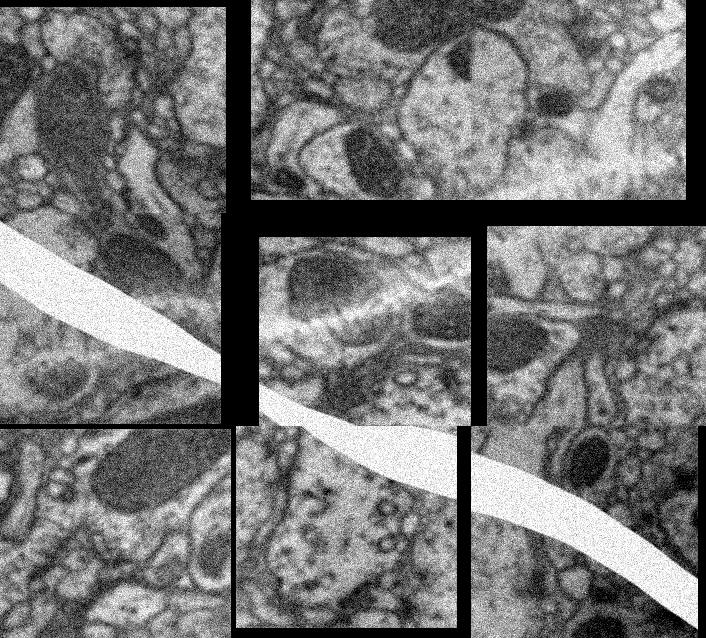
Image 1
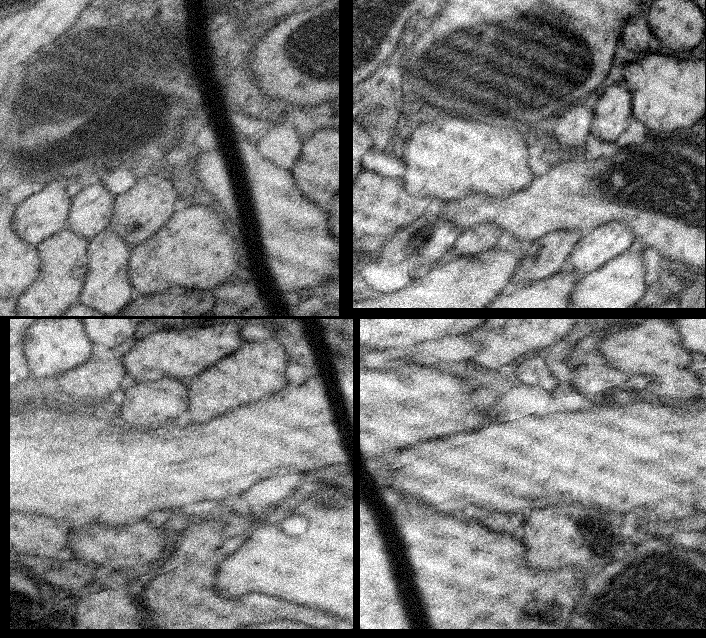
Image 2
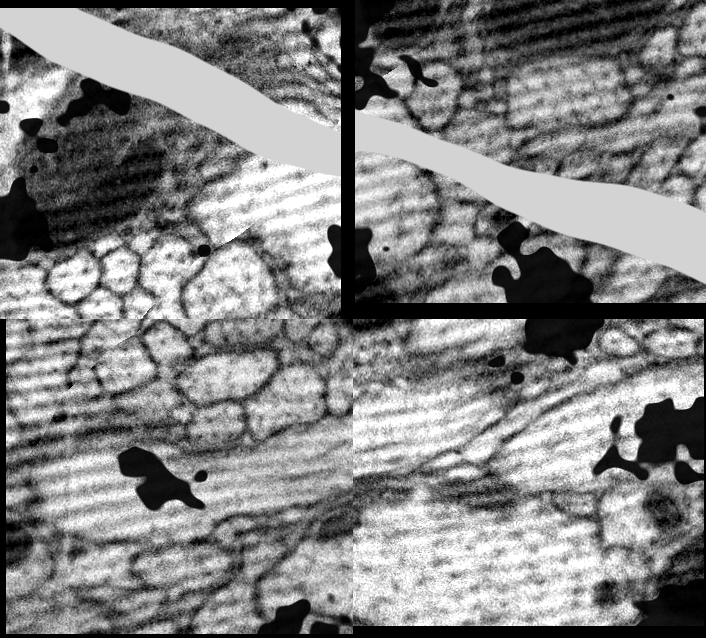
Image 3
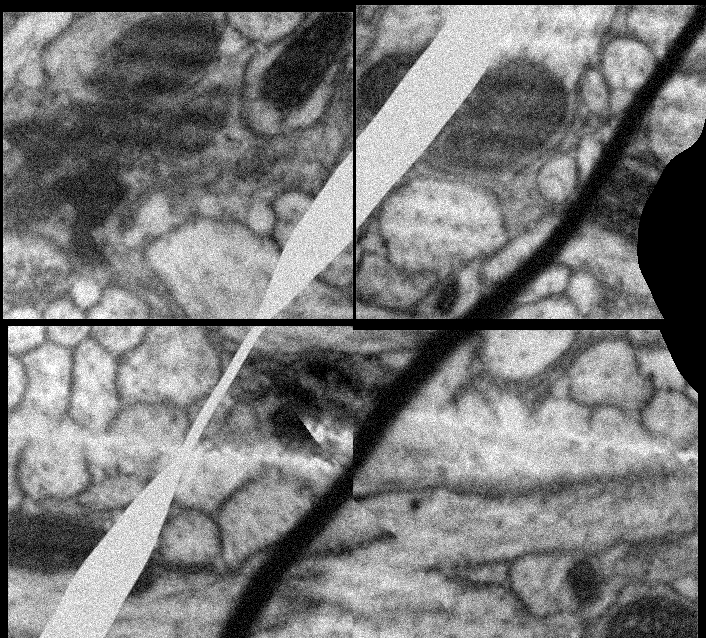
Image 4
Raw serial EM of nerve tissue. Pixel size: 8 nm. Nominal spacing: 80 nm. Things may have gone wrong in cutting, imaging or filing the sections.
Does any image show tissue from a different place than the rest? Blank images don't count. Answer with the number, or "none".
1

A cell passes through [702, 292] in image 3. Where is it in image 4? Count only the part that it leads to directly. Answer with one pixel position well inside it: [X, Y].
[610, 374]

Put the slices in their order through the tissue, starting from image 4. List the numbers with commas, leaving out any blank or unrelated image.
4, 2, 3

